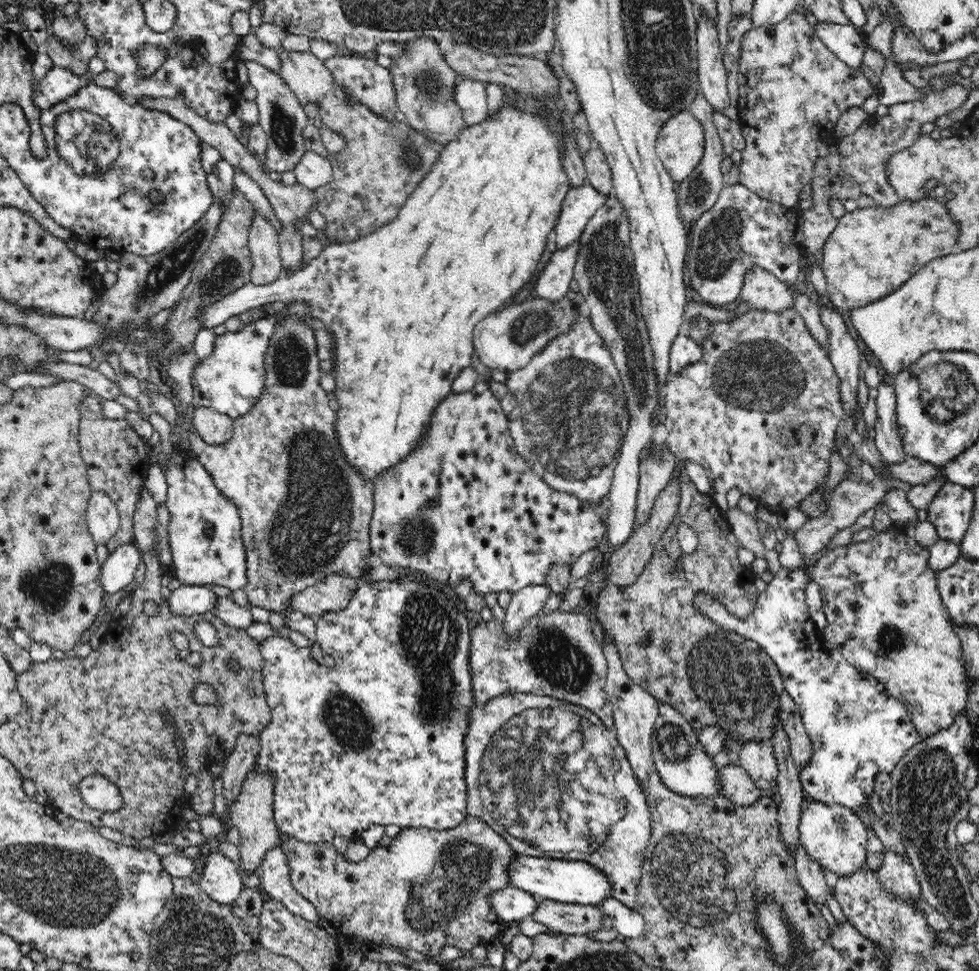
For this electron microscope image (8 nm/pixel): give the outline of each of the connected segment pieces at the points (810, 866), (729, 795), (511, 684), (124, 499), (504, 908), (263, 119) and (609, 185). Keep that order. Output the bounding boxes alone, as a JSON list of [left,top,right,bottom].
[[795,844,829,910],[716,764,762,805],[468,611,614,727],[78,394,152,543],[488,886,541,922],[245,62,313,173],[583,145,613,195]]

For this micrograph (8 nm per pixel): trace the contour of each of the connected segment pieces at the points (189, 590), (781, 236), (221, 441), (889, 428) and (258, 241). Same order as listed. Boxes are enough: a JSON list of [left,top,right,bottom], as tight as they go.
[[167,585,217,618],[688,184,806,304],[191,408,233,447],[873,384,907,464],[247,209,283,286]]

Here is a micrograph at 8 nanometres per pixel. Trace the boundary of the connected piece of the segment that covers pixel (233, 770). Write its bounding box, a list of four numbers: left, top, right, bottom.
[221,733,260,805]

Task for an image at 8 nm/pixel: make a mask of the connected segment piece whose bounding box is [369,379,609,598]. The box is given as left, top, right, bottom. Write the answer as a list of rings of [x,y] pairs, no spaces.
[[[480,379],[474,388],[463,393],[450,393],[444,398],[438,406],[434,408],[430,422],[426,426],[426,432],[422,434],[422,438],[418,440],[418,446],[406,456],[402,458],[396,466],[392,466],[386,472],[382,472],[376,476],[373,481],[373,515],[369,528],[369,546],[372,556],[376,560],[376,564],[386,566],[387,568],[402,569],[403,574],[412,577],[413,574],[425,576],[438,583],[448,585],[454,589],[462,583],[470,583],[470,588],[478,595],[489,595],[492,592],[499,594],[500,592],[508,592],[514,596],[521,588],[534,585],[547,585],[548,572],[554,566],[567,566],[569,569],[573,567],[576,561],[586,552],[596,549],[604,538],[608,537],[609,513],[607,497],[600,498],[598,502],[586,502],[580,500],[573,494],[554,490],[549,487],[546,481],[540,476],[534,474],[529,462],[517,451],[514,446],[514,439],[509,431],[509,420],[502,410],[499,399],[488,388],[488,381]]]

